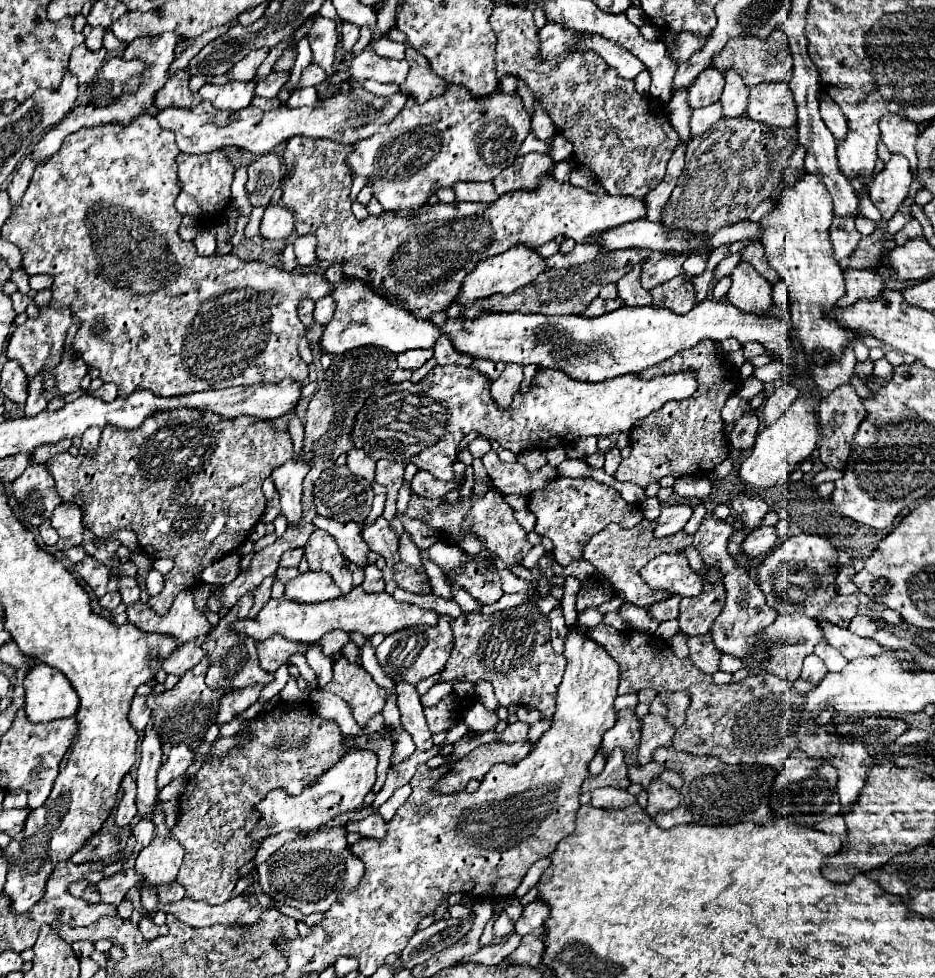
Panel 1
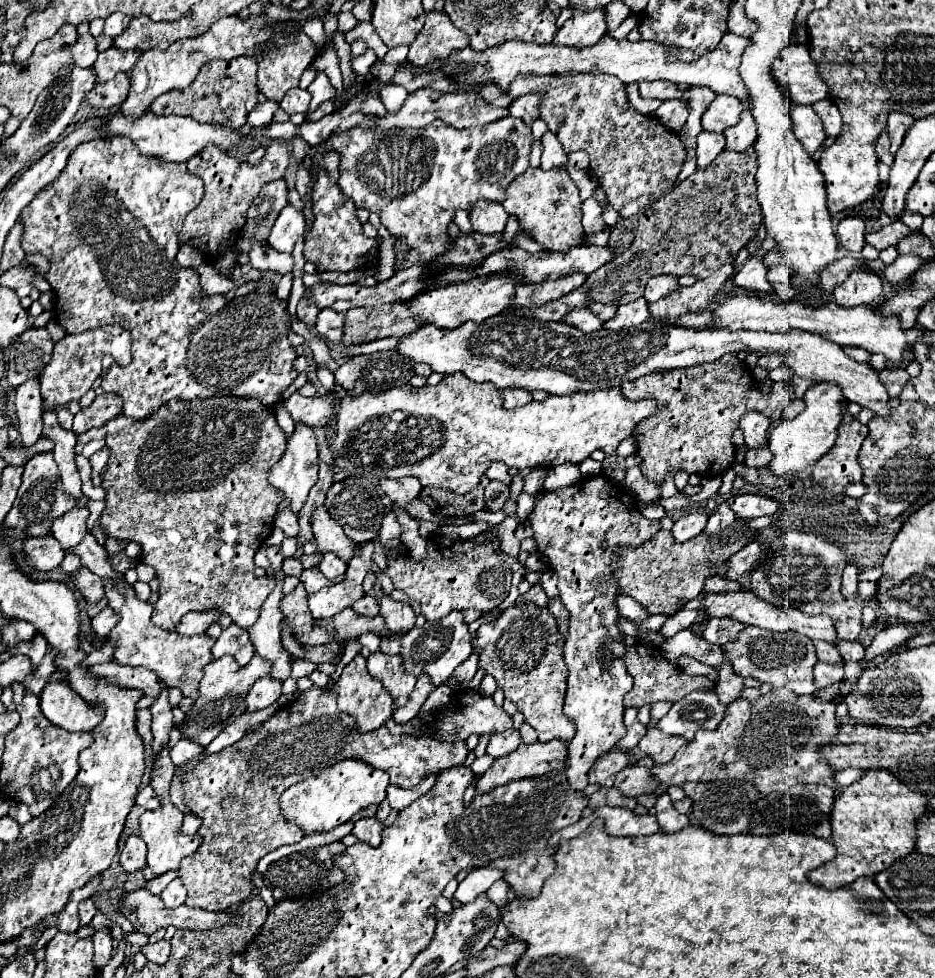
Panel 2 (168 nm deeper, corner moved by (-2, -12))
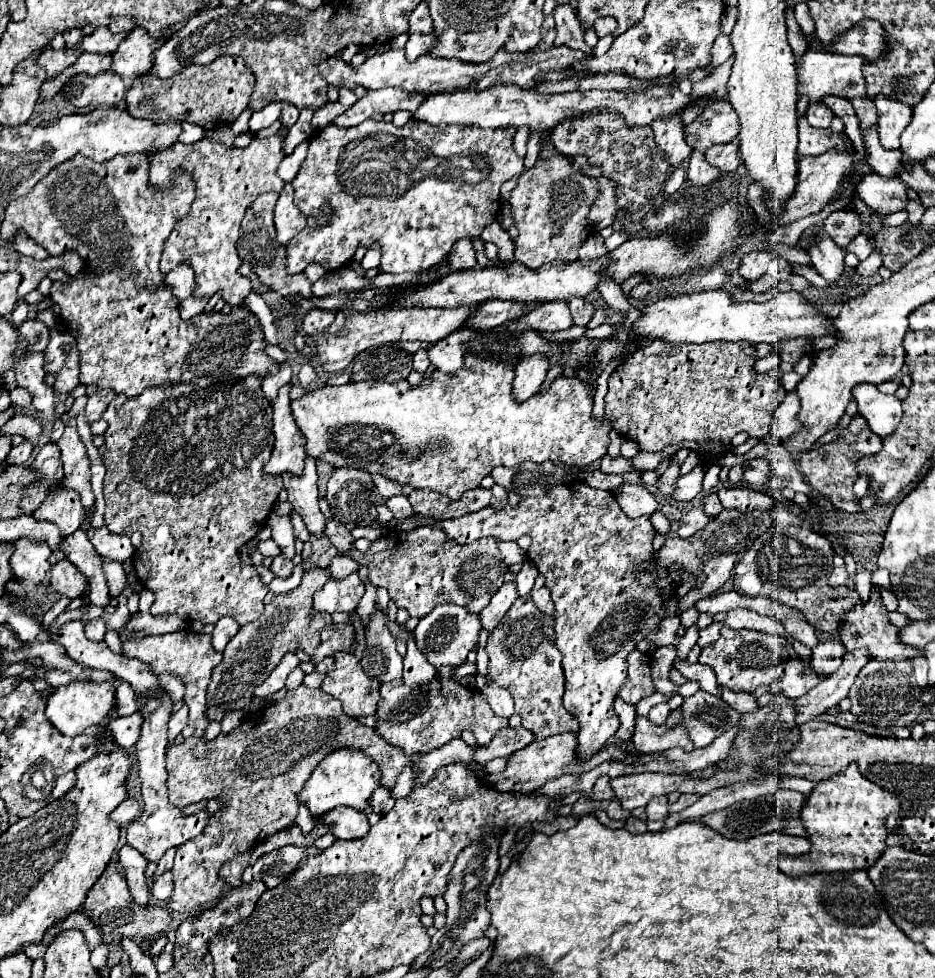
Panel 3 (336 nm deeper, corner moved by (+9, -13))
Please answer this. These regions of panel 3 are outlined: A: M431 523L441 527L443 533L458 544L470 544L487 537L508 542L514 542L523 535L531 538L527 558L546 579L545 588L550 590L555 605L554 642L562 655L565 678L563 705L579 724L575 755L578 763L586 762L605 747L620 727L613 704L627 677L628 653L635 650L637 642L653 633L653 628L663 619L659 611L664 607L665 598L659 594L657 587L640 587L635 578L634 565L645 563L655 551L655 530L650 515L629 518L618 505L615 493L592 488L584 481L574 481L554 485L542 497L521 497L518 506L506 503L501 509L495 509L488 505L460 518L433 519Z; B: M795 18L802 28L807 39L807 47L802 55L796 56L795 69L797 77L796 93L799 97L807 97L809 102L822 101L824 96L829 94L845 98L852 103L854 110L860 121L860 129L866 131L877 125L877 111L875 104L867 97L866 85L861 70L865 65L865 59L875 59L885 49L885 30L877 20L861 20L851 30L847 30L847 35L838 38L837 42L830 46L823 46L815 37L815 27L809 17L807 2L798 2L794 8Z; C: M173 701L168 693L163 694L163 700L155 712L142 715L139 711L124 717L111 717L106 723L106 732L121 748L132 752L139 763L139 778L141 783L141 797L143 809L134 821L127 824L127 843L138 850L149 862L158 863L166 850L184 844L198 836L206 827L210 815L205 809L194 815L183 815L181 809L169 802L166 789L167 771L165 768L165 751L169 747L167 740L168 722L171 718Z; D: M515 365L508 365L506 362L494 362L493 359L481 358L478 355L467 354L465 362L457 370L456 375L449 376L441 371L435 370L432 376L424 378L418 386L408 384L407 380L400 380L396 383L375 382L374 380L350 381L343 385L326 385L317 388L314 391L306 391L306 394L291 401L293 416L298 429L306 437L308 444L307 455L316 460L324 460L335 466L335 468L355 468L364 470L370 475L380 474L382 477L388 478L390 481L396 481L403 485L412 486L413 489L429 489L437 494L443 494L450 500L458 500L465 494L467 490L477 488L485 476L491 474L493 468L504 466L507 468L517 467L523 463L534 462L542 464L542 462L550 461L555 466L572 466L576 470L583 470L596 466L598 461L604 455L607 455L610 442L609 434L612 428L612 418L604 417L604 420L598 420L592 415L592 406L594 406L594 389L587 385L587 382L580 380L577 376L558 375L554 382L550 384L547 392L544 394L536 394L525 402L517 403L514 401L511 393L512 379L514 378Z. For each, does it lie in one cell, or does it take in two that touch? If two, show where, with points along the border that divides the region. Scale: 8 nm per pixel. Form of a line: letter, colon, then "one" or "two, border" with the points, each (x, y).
A: one
B: two, border (825, 46), (827, 49), (839, 53), (857, 54), (865, 58)
C: two, border (143, 715), (139, 737), (133, 751)
D: one

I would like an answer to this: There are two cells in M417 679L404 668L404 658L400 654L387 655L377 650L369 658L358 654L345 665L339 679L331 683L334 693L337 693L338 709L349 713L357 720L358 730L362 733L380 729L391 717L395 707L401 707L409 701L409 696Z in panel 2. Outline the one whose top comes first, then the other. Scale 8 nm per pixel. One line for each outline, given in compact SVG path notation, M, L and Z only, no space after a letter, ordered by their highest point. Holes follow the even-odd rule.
M377 650L367 658L367 669L371 677L383 683L395 707L401 707L409 701L417 679L405 670L404 658L400 654L387 655Z
M361 654L355 656L350 663L345 665L339 679L331 683L331 688L334 693L337 693L338 709L355 717L358 730L362 733L380 729L395 710L393 698L385 690L381 681L371 677L367 669L367 659Z

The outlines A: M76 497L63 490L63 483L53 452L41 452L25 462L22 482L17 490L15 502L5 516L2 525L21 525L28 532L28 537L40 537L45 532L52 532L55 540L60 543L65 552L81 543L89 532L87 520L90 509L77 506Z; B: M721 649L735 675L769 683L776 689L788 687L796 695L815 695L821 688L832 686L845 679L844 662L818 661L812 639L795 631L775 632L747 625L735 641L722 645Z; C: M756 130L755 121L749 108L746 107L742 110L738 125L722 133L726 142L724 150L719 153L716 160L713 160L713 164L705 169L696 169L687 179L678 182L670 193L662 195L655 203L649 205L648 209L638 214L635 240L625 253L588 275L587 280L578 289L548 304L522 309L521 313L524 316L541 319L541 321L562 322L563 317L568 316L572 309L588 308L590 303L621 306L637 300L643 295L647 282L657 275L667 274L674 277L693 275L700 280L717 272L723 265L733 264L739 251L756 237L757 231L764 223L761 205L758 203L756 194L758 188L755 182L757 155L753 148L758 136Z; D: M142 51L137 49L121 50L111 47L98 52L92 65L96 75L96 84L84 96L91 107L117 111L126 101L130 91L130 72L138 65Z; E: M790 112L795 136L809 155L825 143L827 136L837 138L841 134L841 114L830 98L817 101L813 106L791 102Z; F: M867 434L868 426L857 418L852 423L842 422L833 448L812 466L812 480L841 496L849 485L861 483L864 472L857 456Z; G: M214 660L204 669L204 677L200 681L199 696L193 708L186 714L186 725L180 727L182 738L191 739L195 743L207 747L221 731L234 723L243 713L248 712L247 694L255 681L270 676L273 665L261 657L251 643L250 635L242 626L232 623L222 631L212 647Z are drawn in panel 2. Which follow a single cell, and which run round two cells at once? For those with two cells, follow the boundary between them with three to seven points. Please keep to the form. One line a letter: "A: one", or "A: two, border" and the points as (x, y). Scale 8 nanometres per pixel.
A: two, border (76, 506), (73, 506), (52, 522), (52, 531)
B: two, border (817, 660), (813, 666), (813, 680), (819, 689)
C: two, border (752, 147), (744, 151), (724, 150)
D: two, border (128, 73), (122, 71), (109, 80), (96, 83)
E: two, border (813, 106), (812, 108), (821, 121), (823, 131), (827, 135)
F: one
G: two, border (256, 652), (246, 663), (238, 663), (230, 655), (223, 655), (214, 659)

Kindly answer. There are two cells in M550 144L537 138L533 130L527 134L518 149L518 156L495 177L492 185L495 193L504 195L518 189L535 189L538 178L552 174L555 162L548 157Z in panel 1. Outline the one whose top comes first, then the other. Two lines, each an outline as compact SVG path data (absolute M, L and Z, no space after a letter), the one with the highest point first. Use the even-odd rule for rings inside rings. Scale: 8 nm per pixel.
M530 130L527 134L527 138L523 140L518 149L518 156L525 155L529 152L538 152L543 154L550 153L550 144L542 139L537 138L533 130Z
M529 152L516 156L512 165L508 165L492 181L495 193L504 195L518 189L535 189L538 178L543 174L552 174L554 165L556 163L548 157L548 154Z

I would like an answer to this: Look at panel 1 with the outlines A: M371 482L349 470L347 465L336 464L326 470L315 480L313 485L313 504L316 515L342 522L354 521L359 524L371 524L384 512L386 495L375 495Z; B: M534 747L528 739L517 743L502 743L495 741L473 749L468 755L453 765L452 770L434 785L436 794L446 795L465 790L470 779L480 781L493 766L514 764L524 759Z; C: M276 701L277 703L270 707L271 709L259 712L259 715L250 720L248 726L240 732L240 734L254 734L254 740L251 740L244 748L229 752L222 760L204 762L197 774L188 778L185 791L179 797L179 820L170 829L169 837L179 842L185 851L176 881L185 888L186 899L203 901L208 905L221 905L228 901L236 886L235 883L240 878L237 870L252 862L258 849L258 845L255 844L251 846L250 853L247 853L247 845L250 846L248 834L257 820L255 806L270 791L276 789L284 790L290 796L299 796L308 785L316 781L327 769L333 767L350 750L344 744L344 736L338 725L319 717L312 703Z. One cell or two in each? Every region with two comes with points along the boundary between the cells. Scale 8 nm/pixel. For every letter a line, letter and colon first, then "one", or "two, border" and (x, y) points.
A: two, border (375, 495), (372, 498), (368, 515), (364, 519), (365, 522)
B: one
C: one

